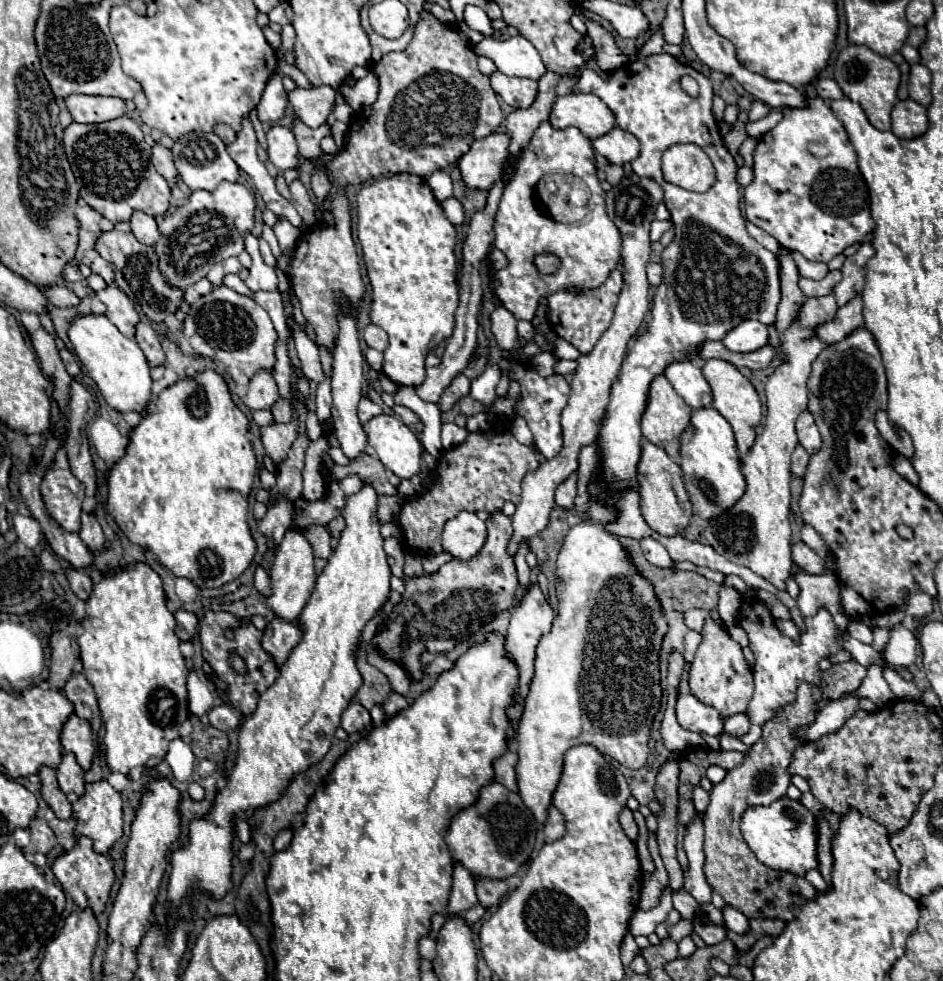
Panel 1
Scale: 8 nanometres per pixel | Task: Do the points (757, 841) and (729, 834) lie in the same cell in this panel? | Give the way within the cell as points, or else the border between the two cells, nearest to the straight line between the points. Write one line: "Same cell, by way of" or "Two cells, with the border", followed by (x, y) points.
Two cells, with the border (742, 833), (742, 837), (748, 844), (750, 851), (754, 853), (756, 859), (762, 865), (766, 865), (766, 867), (776, 871), (790, 872), (800, 876)

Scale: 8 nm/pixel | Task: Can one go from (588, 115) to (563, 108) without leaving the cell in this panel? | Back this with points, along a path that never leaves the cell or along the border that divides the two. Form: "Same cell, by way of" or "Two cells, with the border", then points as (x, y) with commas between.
Same cell, by way of (586, 116)

